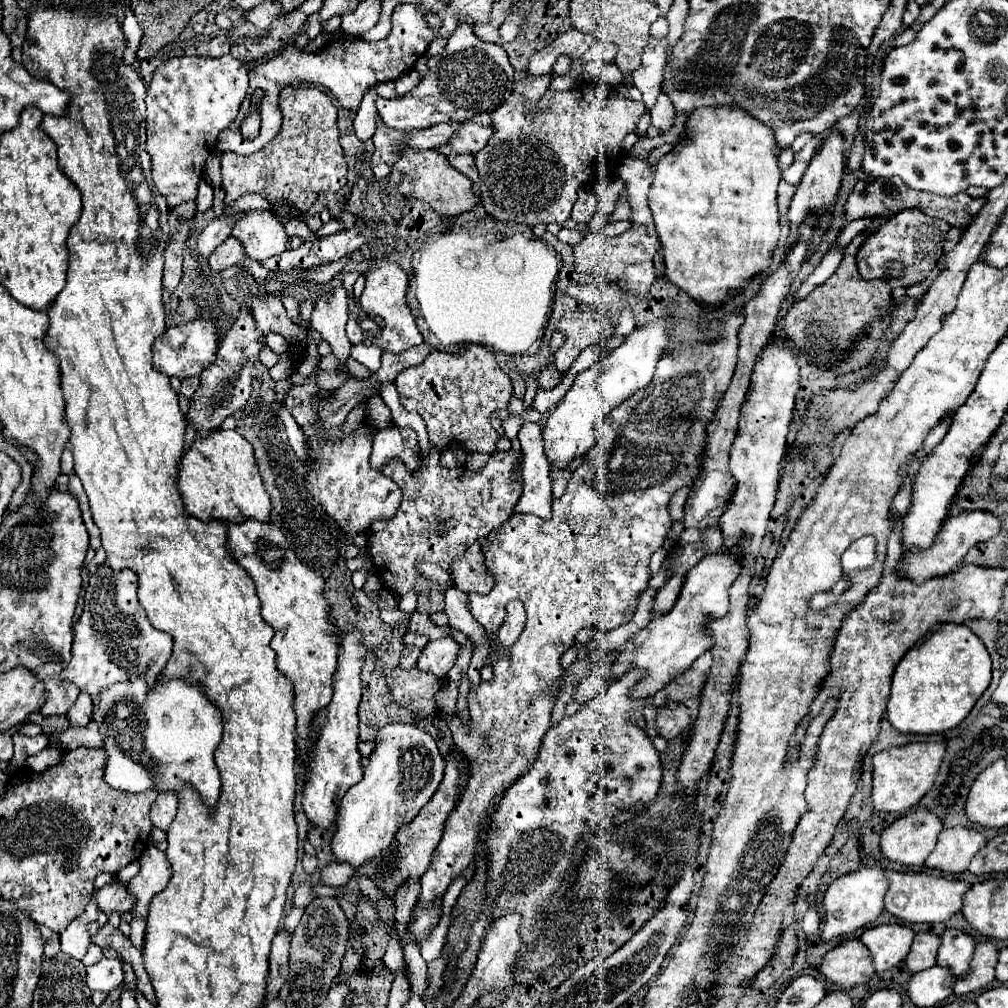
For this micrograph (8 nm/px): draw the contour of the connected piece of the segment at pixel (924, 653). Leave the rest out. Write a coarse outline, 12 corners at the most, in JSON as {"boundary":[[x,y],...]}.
{"boundary":[[941,624],[893,674],[889,722],[939,734],[991,682],[985,644]]}

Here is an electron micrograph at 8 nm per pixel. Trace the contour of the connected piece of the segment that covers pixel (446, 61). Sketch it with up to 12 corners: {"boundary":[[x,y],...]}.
{"boundary":[[459,22],[421,86],[377,98],[409,132],[491,114],[513,94],[499,44]]}

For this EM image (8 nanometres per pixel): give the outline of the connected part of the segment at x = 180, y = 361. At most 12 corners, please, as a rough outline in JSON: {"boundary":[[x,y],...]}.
{"boundary":[[211,322],[169,326],[153,344],[153,368],[179,380],[217,358]]}

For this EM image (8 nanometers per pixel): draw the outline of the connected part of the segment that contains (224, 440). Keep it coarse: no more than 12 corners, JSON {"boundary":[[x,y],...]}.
{"boundary":[[217,430],[181,456],[199,520],[269,522],[253,446]]}

